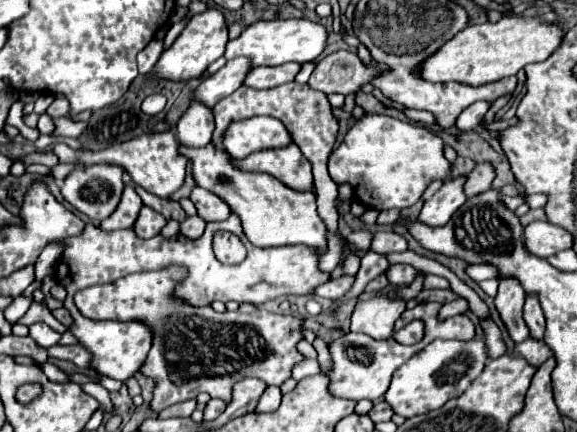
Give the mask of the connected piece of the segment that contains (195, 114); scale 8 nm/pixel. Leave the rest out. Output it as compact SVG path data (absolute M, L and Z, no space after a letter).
M195 101L189 105L189 109L177 121L175 133L177 133L177 141L181 145L205 147L207 143L211 143L213 129L215 129L213 111L209 107L205 107L205 103Z

